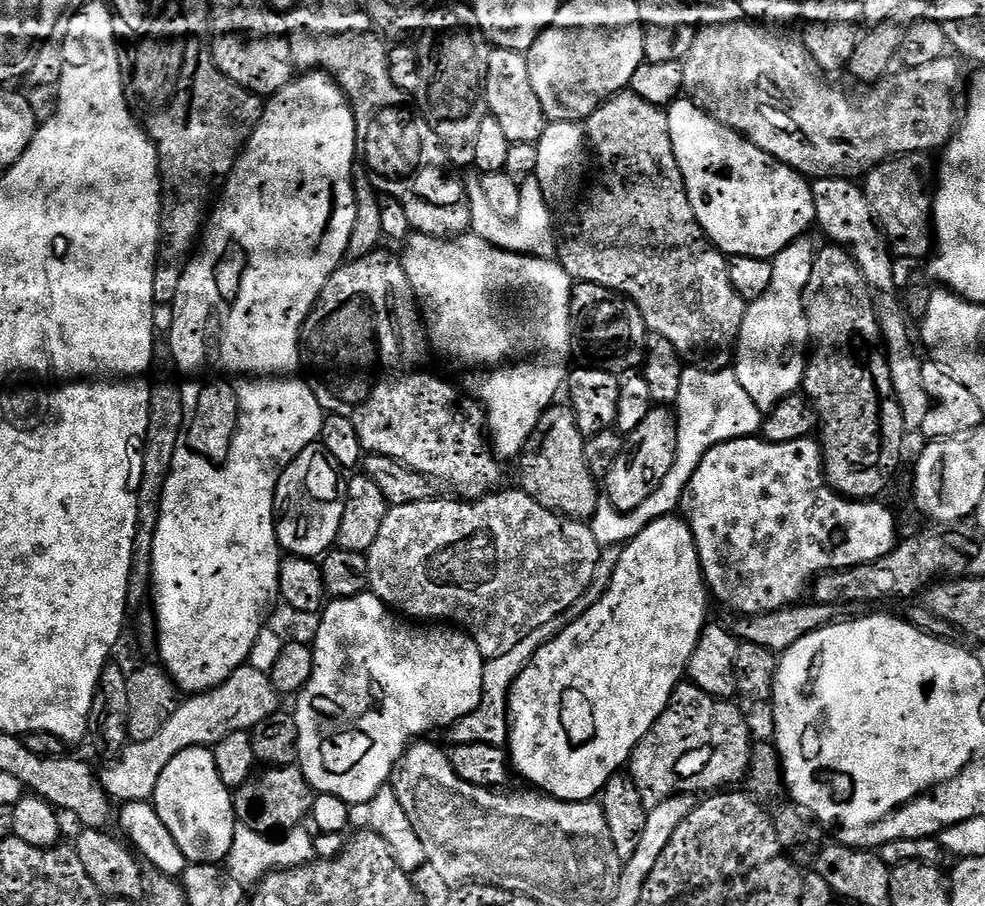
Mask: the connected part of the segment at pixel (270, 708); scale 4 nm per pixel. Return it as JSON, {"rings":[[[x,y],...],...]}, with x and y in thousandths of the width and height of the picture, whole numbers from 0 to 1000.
{"rings":[[[251,735],[238,740],[238,744],[234,744],[220,759],[214,759],[211,764],[200,764],[192,767],[188,772],[191,773],[188,777],[186,775],[180,776],[168,794],[164,806],[160,806],[160,810],[156,810],[156,815],[152,815],[143,821],[131,820],[115,838],[119,839],[111,848],[101,849],[102,865],[115,884],[153,884],[164,850],[182,830],[190,826],[211,826],[235,808],[252,808],[262,797],[266,797],[266,792],[274,792],[274,788],[281,786],[280,772],[282,772],[282,765],[276,757],[276,748],[273,743],[258,740]]]}

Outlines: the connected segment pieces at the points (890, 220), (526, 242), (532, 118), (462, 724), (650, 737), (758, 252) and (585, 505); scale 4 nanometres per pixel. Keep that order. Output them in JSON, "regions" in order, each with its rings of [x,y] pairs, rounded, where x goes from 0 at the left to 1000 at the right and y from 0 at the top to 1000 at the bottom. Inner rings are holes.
{"regions":[[[[937,169],[907,174],[886,185],[876,195],[875,206],[889,243],[902,265],[907,286],[941,284],[945,277],[945,215],[940,212]],[[942,260],[942,263],[941,263]]],[[[480,196],[479,200],[476,198],[473,203],[473,220],[477,227],[482,259],[488,260],[503,274],[526,278],[529,283],[563,284],[566,265],[562,256],[560,260],[560,236],[556,232],[557,224],[548,217],[548,206],[542,196],[535,200],[534,212],[536,217],[533,220],[532,228],[528,231],[527,241],[511,243],[497,232],[497,227],[493,224],[493,214],[489,214],[486,198]]],[[[501,52],[495,58],[495,84],[491,88],[491,107],[495,114],[495,127],[506,135],[514,147],[517,159],[542,159],[550,152],[554,129],[546,104],[538,91],[538,73],[531,57]]],[[[614,600],[610,604],[607,621],[603,625],[602,637],[599,647],[591,656],[591,660],[587,660],[587,664],[583,664],[583,669],[579,669],[566,682],[558,682],[558,687],[554,687],[550,691],[546,691],[546,695],[538,695],[538,700],[534,700],[534,704],[530,704],[530,709],[526,709],[526,713],[522,713],[522,717],[514,717],[514,722],[510,722],[506,726],[495,728],[491,734],[491,765],[487,769],[487,780],[477,789],[472,790],[470,795],[464,795],[458,800],[459,821],[466,823],[468,821],[503,821],[505,823],[515,822],[516,805],[518,796],[516,792],[516,765],[519,763],[520,754],[524,751],[524,745],[529,742],[533,735],[539,731],[540,724],[554,709],[558,709],[561,704],[572,695],[576,689],[588,682],[596,671],[603,669],[611,660],[611,656],[618,649],[619,642],[622,640],[623,630],[625,630],[627,620],[630,619],[630,600]]],[[[691,753],[686,756],[685,762],[682,763],[682,769],[678,776],[678,781],[675,786],[664,797],[664,801],[651,815],[648,819],[648,823],[642,830],[642,837],[640,840],[640,855],[642,862],[648,868],[648,872],[652,876],[655,887],[659,890],[665,890],[671,887],[674,883],[678,883],[679,880],[685,877],[687,874],[693,872],[703,872],[698,870],[719,870],[715,872],[731,872],[736,868],[743,868],[746,861],[755,861],[758,850],[759,842],[761,841],[761,832],[763,831],[763,823],[765,820],[765,811],[759,805],[759,795],[751,787],[751,781],[739,770],[732,770],[729,768],[722,768],[721,766],[713,763],[709,756],[702,753]]],[[[687,108],[677,116],[678,134],[680,135],[680,157],[684,161],[684,174],[688,174],[688,183],[692,188],[692,196],[696,201],[696,214],[701,219],[701,227],[705,232],[705,236],[709,241],[709,245],[713,249],[713,254],[719,260],[719,264],[731,275],[732,278],[740,284],[745,283],[775,283],[777,285],[786,285],[798,272],[802,272],[802,267],[813,264],[817,259],[816,256],[822,253],[828,246],[828,237],[826,236],[826,219],[824,217],[823,202],[811,190],[807,190],[802,183],[798,183],[792,177],[786,175],[782,170],[778,170],[770,161],[762,159],[757,151],[746,146],[744,141],[738,141],[735,137],[731,137],[722,128],[717,126],[709,118],[705,111],[697,108]]],[[[573,444],[561,445],[550,457],[535,492],[526,504],[527,538],[535,547],[542,550],[542,554],[554,558],[560,565],[578,570],[580,574],[600,575],[609,557],[611,543],[601,520],[597,518],[594,489],[595,482],[587,475],[587,466],[580,450]]]]}

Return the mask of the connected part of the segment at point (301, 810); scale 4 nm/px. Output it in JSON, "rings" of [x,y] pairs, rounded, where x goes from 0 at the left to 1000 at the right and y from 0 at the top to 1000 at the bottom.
{"rings":[[[291,843],[288,848],[268,845],[257,851],[256,857],[246,863],[246,868],[238,871],[236,893],[240,896],[241,906],[258,918],[288,921],[306,913],[314,904],[318,882],[319,872],[309,858],[309,851],[301,843]]]}

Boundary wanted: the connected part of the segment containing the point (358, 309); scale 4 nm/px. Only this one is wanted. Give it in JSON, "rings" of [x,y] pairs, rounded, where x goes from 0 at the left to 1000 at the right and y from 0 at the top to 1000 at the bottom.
{"rings":[[[383,276],[372,280],[372,285],[353,287],[341,297],[331,311],[327,325],[321,330],[320,338],[315,342],[315,347],[309,352],[309,359],[305,361],[305,406],[307,407],[307,418],[313,425],[313,429],[323,439],[325,449],[330,456],[355,461],[359,466],[359,475],[363,475],[363,483],[368,488],[371,500],[380,503],[391,503],[400,506],[404,511],[418,517],[422,521],[435,526],[436,531],[447,534],[456,534],[460,539],[462,546],[468,552],[488,552],[509,538],[508,529],[512,521],[509,509],[497,498],[493,489],[493,460],[486,445],[479,444],[474,450],[471,442],[467,438],[467,433],[463,428],[458,428],[451,419],[446,419],[441,412],[435,407],[435,393],[437,394],[437,381],[432,370],[432,363],[427,345],[424,343],[424,332],[418,322],[416,311],[412,307],[412,298],[405,286],[402,287],[391,276]]]}

